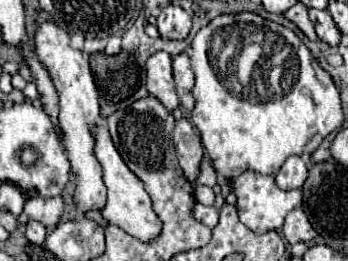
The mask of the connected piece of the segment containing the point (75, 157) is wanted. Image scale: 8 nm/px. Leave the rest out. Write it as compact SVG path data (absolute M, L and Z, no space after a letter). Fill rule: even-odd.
M45 21L39 25L35 33L35 49L39 61L51 75L51 81L59 93L59 125L65 135L65 147L69 153L69 161L75 173L77 189L75 189L75 203L81 213L89 209L101 209L107 199L107 189L101 179L101 167L93 157L93 137L91 127L99 121L99 95L93 81L93 73L89 69L89 61L79 49L71 47L69 33L59 29L53 21Z

